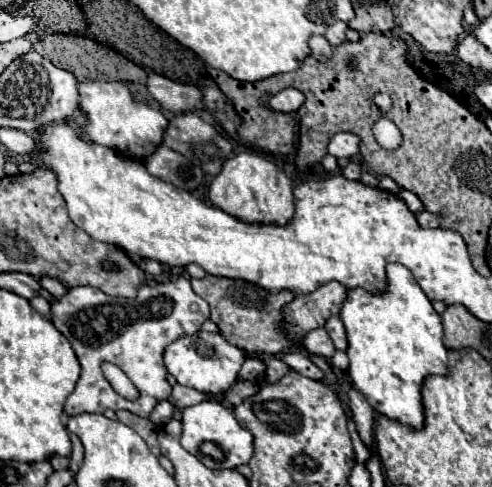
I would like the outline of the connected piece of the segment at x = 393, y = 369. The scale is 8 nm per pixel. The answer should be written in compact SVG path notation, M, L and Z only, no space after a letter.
M398 262L388 264L386 288L382 292L366 292L364 288L350 288L340 308L340 320L346 322L346 334L348 334L346 354L350 358L348 376L352 384L366 396L366 400L378 414L384 414L412 428L420 428L424 424L422 398L420 398L422 380L430 374L444 376L448 372L448 358L446 358L448 350L442 344L442 334L444 334L442 318L432 308L428 296L422 292L412 272Z

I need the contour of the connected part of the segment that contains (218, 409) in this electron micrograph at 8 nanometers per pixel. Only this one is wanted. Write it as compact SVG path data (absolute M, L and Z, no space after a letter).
M204 400L196 406L188 406L182 410L182 446L196 456L204 466L220 470L220 468L236 468L240 464L248 464L252 456L252 434L244 430L230 408L220 404L218 400Z

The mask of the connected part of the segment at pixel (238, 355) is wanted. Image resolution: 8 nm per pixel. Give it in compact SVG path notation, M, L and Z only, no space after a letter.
M196 332L192 336L180 336L170 342L164 350L166 370L176 378L178 384L202 390L210 396L222 396L238 376L240 366L244 364L246 354L240 348L234 348L220 332Z

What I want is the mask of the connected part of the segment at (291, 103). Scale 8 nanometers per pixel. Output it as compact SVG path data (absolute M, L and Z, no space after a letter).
M286 88L278 94L274 94L268 100L268 104L272 110L278 110L278 112L296 112L304 104L304 94L296 88Z

